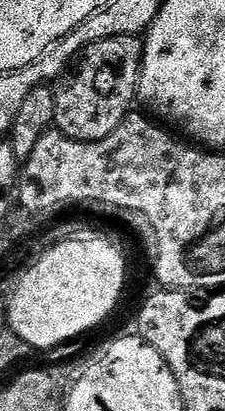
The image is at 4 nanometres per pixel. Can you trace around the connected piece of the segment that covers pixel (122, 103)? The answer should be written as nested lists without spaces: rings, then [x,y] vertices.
[[[138,36],[106,37],[84,48],[74,62],[75,69],[58,78],[53,85],[54,126],[62,136],[74,141],[97,142],[105,139],[132,112],[131,104],[136,104],[139,82],[139,61],[144,60],[143,43]]]

